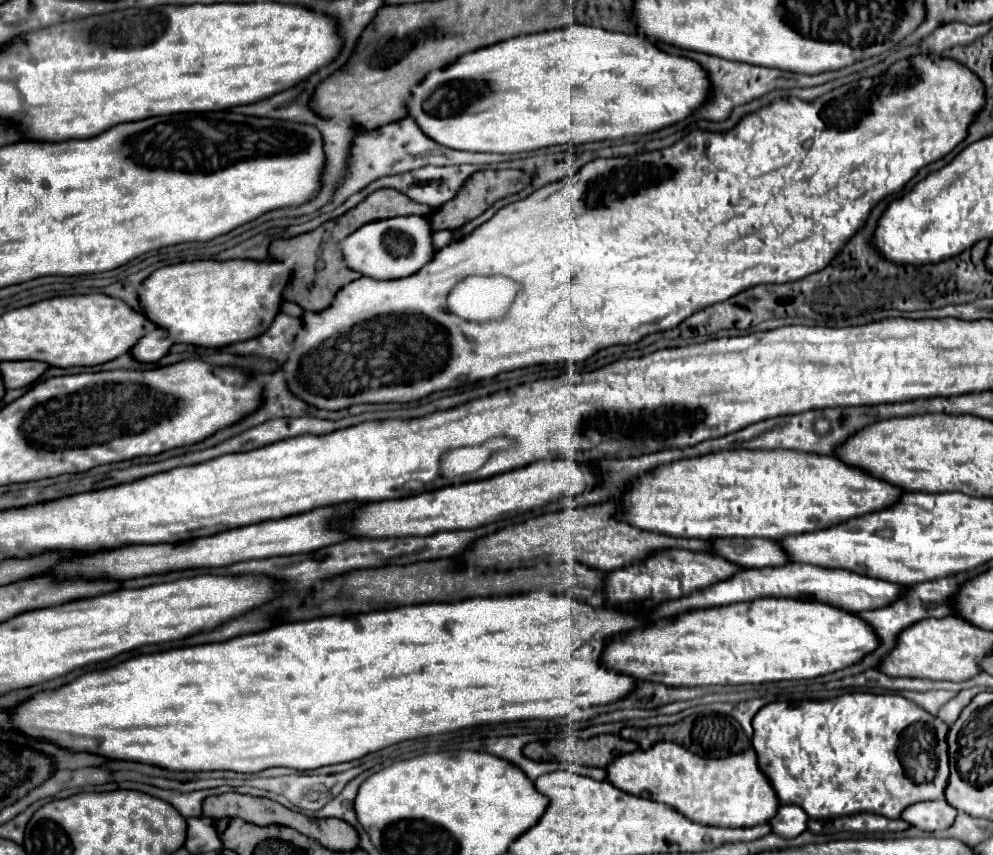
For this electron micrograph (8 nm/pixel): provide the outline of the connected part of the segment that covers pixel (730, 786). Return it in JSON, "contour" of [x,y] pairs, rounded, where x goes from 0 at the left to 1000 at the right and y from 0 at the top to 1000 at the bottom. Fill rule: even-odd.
{"contour":[[[665,867],[651,878],[642,876],[618,888],[612,897],[612,913],[636,930],[679,942],[687,953],[703,963],[725,963],[725,967],[773,963],[785,944],[781,925],[767,904],[757,874],[737,885],[709,888],[683,869]]]}

